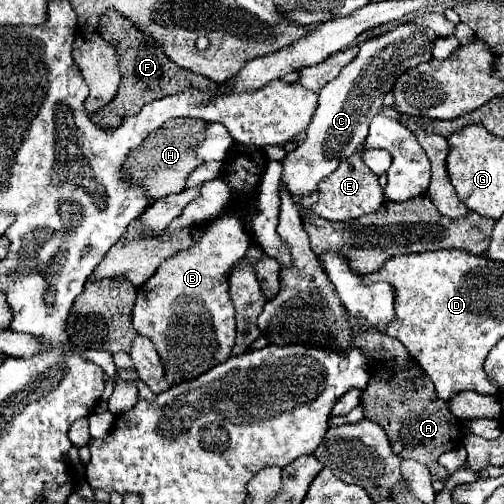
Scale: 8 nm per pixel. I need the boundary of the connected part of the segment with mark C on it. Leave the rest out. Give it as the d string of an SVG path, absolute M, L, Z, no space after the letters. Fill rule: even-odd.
M414 22L392 26L388 32L362 42L356 58L342 68L338 78L320 90L318 108L308 126L306 138L282 160L282 184L290 192L300 214L308 214L308 210L302 208L302 198L314 194L318 182L332 174L342 160L350 158L350 154L362 146L368 126L382 110L382 100L394 88L396 78L404 74L404 70L410 70L432 58L434 40L434 30L428 30L426 26Z

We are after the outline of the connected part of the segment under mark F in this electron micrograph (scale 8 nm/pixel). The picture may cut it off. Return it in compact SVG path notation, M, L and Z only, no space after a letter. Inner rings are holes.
M108 10L108 14L104 14L104 18L100 18L98 32L102 34L104 40L118 42L118 56L120 56L120 70L122 70L122 80L120 80L116 98L108 106L104 106L100 112L90 116L92 122L96 122L98 126L114 128L120 124L122 118L138 114L140 108L150 100L180 94L180 92L192 90L192 88L204 88L202 76L176 66L164 54L162 46L154 38L148 38L148 34L140 32L138 26L132 26L132 22L128 22L128 18L124 18L122 14L116 14L116 10Z

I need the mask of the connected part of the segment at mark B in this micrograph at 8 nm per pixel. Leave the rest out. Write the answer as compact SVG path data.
M224 214L216 218L188 250L164 260L160 268L138 286L132 324L138 334L154 342L164 360L166 378L172 384L192 380L230 358L236 326L234 306L228 294L228 276L248 246L250 238L244 234L242 222L234 214Z

